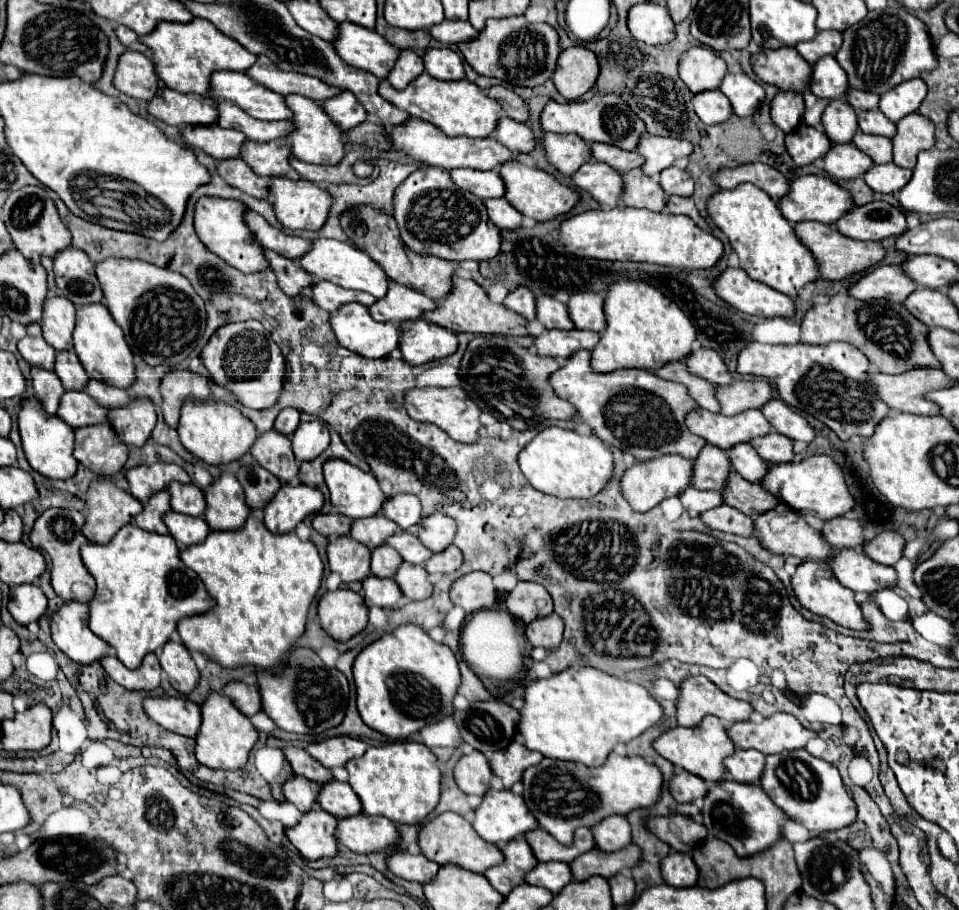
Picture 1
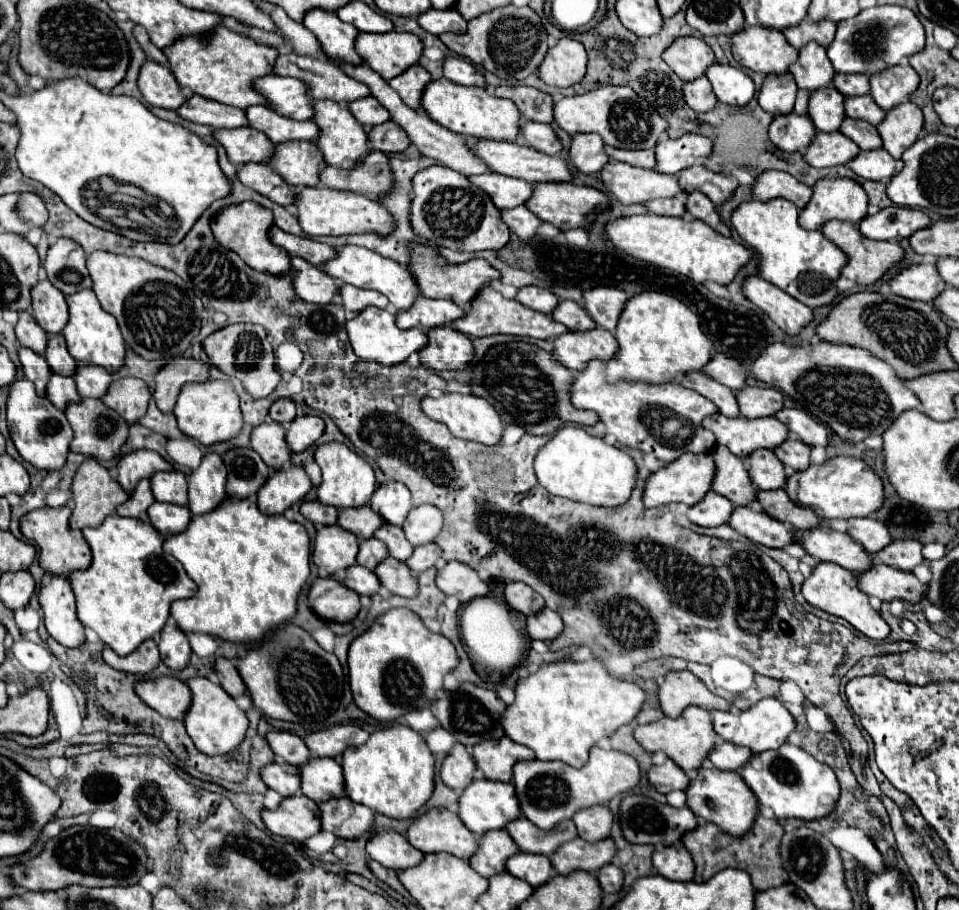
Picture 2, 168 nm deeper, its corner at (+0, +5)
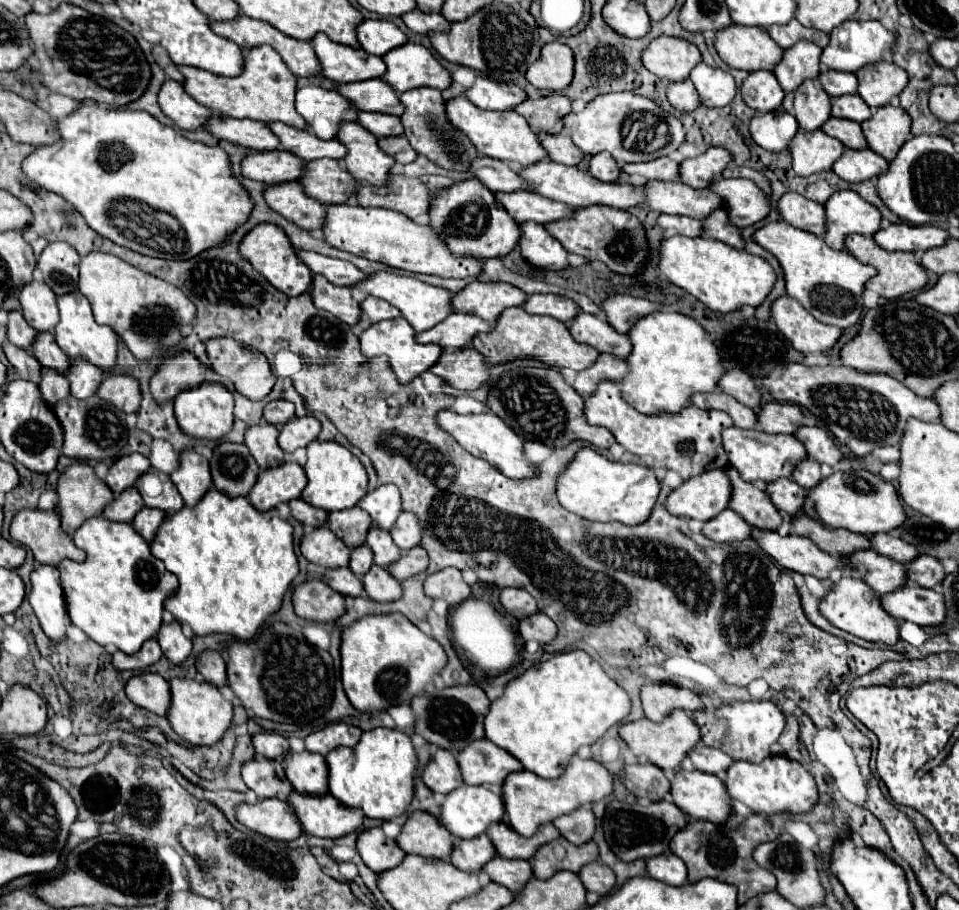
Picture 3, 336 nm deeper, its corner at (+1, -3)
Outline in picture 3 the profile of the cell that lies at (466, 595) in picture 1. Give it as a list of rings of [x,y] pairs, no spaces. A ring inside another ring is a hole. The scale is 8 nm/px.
[[[442,568],[426,578],[424,592],[430,598],[444,598],[450,606],[456,606],[470,596],[470,586],[462,580],[460,570]]]

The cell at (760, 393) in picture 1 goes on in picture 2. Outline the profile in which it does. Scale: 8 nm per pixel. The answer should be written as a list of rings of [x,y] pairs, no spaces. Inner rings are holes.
[[[745,386],[735,392],[739,412],[745,418],[761,418],[773,416],[779,408],[783,408],[783,394],[769,386]]]

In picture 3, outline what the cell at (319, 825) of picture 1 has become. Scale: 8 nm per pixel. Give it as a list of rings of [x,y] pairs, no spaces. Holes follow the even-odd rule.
[[[266,798],[256,804],[238,804],[236,820],[254,832],[262,832],[264,836],[282,842],[292,842],[302,834],[294,810],[278,798]]]

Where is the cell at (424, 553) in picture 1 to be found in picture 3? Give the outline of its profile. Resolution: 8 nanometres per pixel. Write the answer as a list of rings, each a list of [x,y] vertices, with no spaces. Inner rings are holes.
[[[378,526],[370,528],[370,532],[366,536],[366,544],[374,552],[374,564],[378,564],[382,568],[388,568],[390,562],[394,562],[394,560],[398,560],[398,556],[402,556],[402,550],[394,544],[388,530],[382,530]]]

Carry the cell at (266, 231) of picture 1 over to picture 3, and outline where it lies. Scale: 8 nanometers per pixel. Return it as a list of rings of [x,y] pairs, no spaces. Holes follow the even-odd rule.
[[[298,250],[300,260],[314,272],[320,274],[324,278],[328,278],[330,282],[338,284],[338,286],[346,286],[352,288],[358,282],[366,280],[366,274],[362,270],[358,270],[354,264],[346,262],[346,260],[336,260],[336,258],[326,258],[322,254],[316,252],[306,252],[306,250]]]

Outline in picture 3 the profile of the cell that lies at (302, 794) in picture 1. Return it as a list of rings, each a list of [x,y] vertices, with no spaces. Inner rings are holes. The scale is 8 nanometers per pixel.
[[[262,756],[242,764],[242,780],[260,798],[284,798],[292,792],[292,786],[284,784],[284,778],[278,776],[276,764]]]

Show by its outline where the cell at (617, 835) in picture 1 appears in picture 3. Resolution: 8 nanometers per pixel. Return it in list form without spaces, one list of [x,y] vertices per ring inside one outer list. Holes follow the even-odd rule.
[[[578,808],[578,810],[574,810],[574,812],[566,814],[566,816],[554,818],[554,826],[558,828],[558,832],[568,842],[572,842],[572,844],[584,844],[594,834],[596,818],[594,818],[592,810]]]

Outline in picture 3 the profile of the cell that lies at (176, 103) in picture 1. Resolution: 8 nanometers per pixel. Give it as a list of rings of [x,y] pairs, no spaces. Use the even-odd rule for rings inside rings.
[[[212,116],[206,124],[206,130],[214,136],[228,140],[232,144],[240,144],[248,150],[256,152],[270,152],[278,148],[278,138],[270,130],[268,124],[256,120],[234,120],[226,116]]]

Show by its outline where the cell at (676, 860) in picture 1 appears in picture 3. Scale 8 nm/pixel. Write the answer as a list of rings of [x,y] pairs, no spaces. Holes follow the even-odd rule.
[[[670,850],[662,856],[652,856],[646,860],[648,876],[672,886],[686,884],[686,864],[674,856]]]

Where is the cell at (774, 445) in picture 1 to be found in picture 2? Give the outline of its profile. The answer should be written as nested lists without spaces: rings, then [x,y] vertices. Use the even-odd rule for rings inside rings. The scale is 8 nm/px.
[[[787,438],[779,448],[773,450],[775,456],[785,464],[789,470],[803,470],[809,466],[809,446],[797,438]]]

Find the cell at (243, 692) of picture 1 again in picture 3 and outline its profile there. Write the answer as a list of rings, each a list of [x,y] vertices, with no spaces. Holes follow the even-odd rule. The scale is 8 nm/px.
[[[216,650],[200,652],[196,656],[196,670],[204,676],[204,680],[216,684],[218,688],[226,684],[226,662]]]

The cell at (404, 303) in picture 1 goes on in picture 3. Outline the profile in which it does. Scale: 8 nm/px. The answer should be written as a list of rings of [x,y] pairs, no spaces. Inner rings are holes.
[[[454,312],[442,324],[436,324],[434,328],[430,328],[426,332],[416,334],[416,338],[422,344],[434,342],[446,350],[462,350],[462,348],[472,346],[472,338],[478,332],[490,332],[490,330],[492,330],[492,324],[478,316]]]

